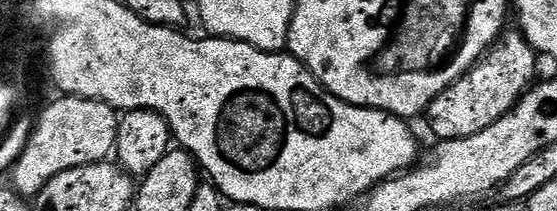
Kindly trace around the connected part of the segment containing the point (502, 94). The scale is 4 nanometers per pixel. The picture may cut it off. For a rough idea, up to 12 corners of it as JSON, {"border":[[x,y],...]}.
{"border":[[506,30],[429,103],[441,141],[475,137],[538,78],[537,52]]}

